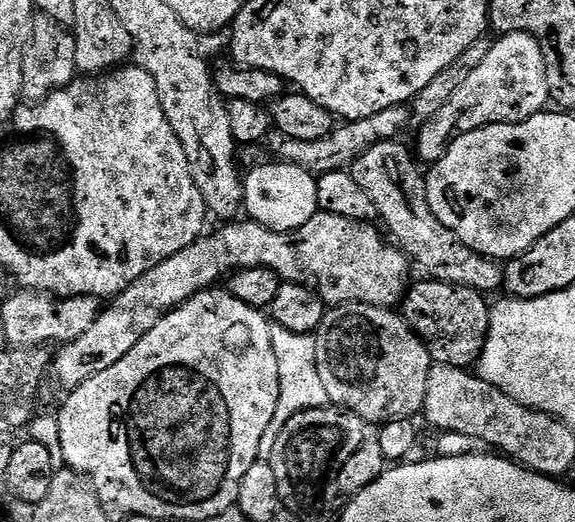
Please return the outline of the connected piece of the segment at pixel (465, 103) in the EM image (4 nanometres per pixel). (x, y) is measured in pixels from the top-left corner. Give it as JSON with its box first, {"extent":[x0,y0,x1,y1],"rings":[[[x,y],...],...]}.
{"extent":[416,33,550,162],"rings":[[[504,33],[497,40],[491,44],[488,55],[484,55],[484,63],[460,83],[456,95],[452,95],[452,99],[417,130],[416,157],[419,162],[439,161],[462,133],[489,125],[515,125],[547,108],[550,83],[546,80],[546,64],[538,40],[527,33]]]}

